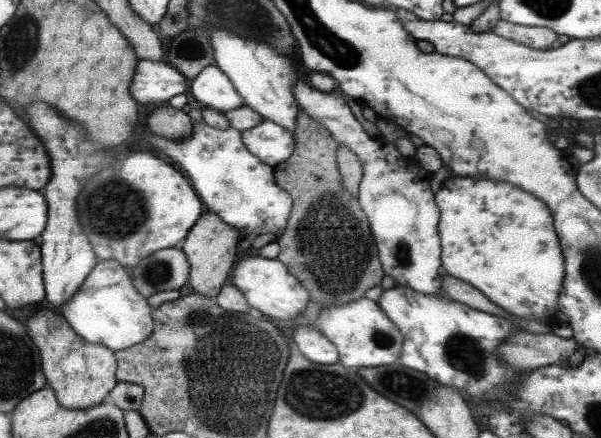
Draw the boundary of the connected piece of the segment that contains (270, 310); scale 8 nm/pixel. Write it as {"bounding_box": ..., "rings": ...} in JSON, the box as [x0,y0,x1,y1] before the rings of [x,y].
{"bounding_box":[229,256,309,319],"rings":[[[261,256],[249,257],[237,262],[229,283],[243,293],[243,297],[251,308],[258,309],[263,315],[275,319],[293,319],[298,317],[309,303],[309,292],[301,282],[278,259],[265,259]]]}

